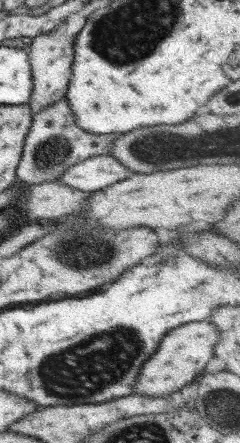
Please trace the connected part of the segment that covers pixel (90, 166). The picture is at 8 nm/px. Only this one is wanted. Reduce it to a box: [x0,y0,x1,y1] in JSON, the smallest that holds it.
[57,154,130,192]

